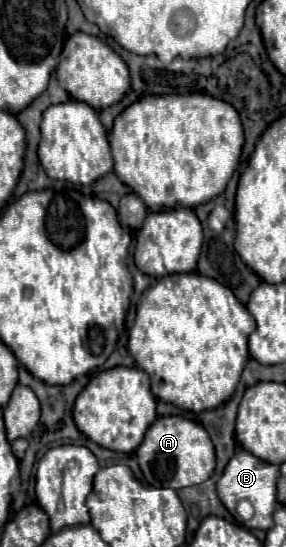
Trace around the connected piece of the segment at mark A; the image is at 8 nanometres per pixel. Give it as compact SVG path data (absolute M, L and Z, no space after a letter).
M165 415L159 417L145 433L143 443L137 447L137 459L139 467L145 475L145 479L153 487L169 487L169 489L181 489L189 485L203 483L209 479L209 475L215 469L215 451L213 443L207 435L207 431L181 415Z

